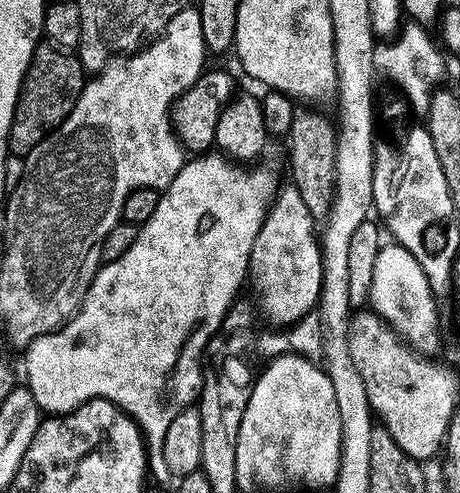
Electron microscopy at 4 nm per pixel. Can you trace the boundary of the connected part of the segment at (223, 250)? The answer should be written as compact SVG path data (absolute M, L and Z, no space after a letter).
M223 155L212 156L197 156L188 166L185 164L181 168L180 174L174 179L172 186L161 196L164 198L161 199L160 206L153 211L148 226L140 233L140 238L125 251L124 257L118 258L117 261L110 262L111 260L109 260L96 274L92 285L88 288L88 294L80 312L63 329L57 329L54 333L47 333L46 336L39 337L26 349L26 353L28 353L26 385L36 396L36 405L40 410L48 415L67 415L88 401L113 401L118 408L123 409L129 417L136 420L141 433L144 434L147 444L150 446L151 456L156 459L164 456L164 440L170 431L170 423L174 423L174 419L178 419L178 415L185 409L193 408L201 396L206 368L204 352L207 351L208 344L215 339L216 332L225 328L225 321L240 297L238 296L240 288L243 287L244 280L249 280L254 243L262 231L264 220L268 218L268 210L272 208L272 202L275 201L278 192L274 174L243 173L240 170L243 168L229 158Z

